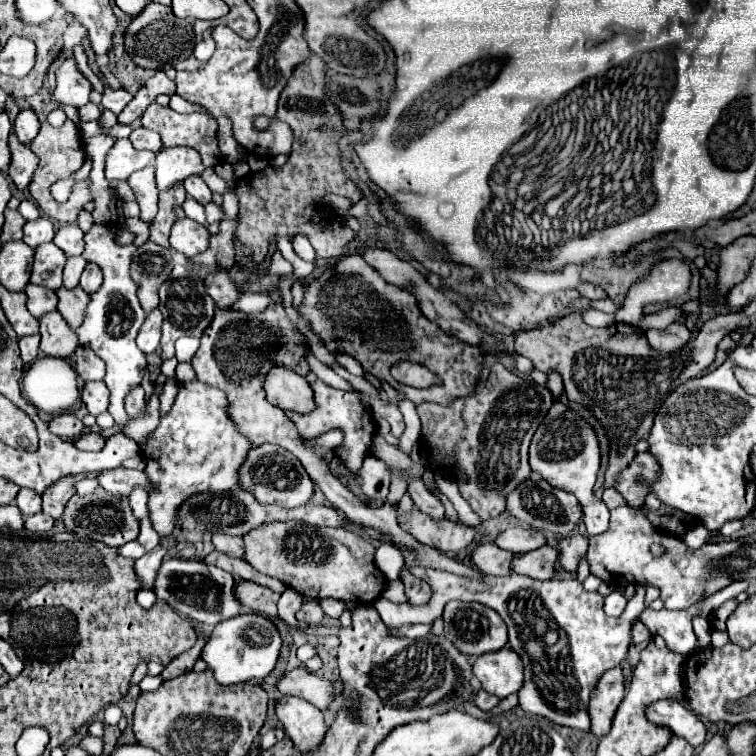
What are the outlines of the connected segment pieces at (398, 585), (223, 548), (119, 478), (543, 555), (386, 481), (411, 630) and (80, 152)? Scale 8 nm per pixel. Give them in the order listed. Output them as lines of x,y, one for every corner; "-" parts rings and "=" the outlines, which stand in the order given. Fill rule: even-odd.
392,580
390,586
386,586
386,596
388,600
398,600
398,602
408,602
406,594
404,594
404,586
400,580
=
214,534
212,536
212,544
216,546
216,550
228,554
228,556
238,556
244,558
244,542
242,538
234,538
234,536
224,536
224,534
=
128,468
106,470
98,476
98,482
102,488
106,488
108,494
114,494
120,498
128,498
136,486
140,486
146,492
154,490
150,478
142,470
128,470
=
540,546
532,552
516,556
510,564
510,570
514,574
524,574
530,578
548,580
554,574
556,562
558,562
558,550
550,548
550,546
=
368,452
358,476
360,476
360,490
364,492
366,498
386,500
390,488
390,474
386,470
386,462
=
402,626
400,634
406,638
418,638
418,636
426,636
430,632
430,626
=
66,120
64,126
52,128
48,122
44,122
42,128
40,128
40,132
38,132
38,136
32,140
30,150
40,158
40,164
38,164
38,168
36,168
34,176
32,176
32,182
30,182
30,186
28,186
28,192
34,196
36,204
40,206
40,210
42,210
46,216
50,216
50,218
54,218
54,220
58,220
58,222
62,222
62,224
76,222
78,210
80,210
86,202
92,200
92,196
90,196
90,192
88,192
88,182
84,180
84,182
76,184
76,188
72,190
72,194
70,194
70,198
68,198
66,204
54,202
54,198
52,198
52,194
50,194
50,186
52,186
56,180
60,180
60,178
68,178
68,176
70,176
72,172
76,172
76,170
84,164
84,160
86,160
86,152
84,152
84,144
82,144
82,136
80,136
78,124
74,124
72,120

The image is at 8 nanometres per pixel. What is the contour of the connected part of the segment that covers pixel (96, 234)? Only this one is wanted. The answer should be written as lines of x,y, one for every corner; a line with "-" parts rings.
92,224
92,228
86,232
86,250
84,258
88,262
94,262
102,266
104,272
104,284
96,294
90,294
90,306
86,308
86,318
82,326
76,330
80,344
92,348
104,362
106,362
106,376
104,382
110,390
110,406
108,412
120,424
124,430
128,424
128,414
124,410
124,398
128,392
136,386
140,386
144,372
146,372
146,354
136,346
136,334
146,318
146,312
142,310
138,296
136,296
136,286
130,280
130,262
132,254
136,252
134,244
118,244
116,242
116,226
114,224

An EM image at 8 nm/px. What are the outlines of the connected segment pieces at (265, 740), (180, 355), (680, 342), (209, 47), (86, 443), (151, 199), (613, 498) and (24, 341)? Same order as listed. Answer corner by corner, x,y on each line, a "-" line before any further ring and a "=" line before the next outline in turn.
274,728
262,736
261,747
269,749
274,746
277,742
281,741
285,736
284,730
=
180,338
176,342
176,358
178,362
190,362
199,348
198,338
=
672,322
666,330
648,330
646,338
654,350
674,352
680,350
690,340
690,332
682,322
=
206,36
206,38
202,38
202,40
196,44
194,56
196,56
198,60
208,60
212,54
214,54
214,40
212,40
210,36
=
82,434
80,438
74,440
74,446
78,450
90,450
90,452
98,452
98,448
102,448
106,444
106,440
100,434
=
146,166
140,172
134,172
128,180
130,188
136,194
140,204
140,218
144,222
152,222
154,214
158,212
158,188
154,180
154,166
=
606,488
602,500
606,502
606,506
608,506
610,510
616,508
616,506
624,506
624,504
626,504
626,500
622,498
622,494
618,494
618,490
614,490
614,488
=
38,334
20,338
20,352
22,352
22,360
26,364
30,364
30,362
34,362
38,358
38,344
40,344
40,336

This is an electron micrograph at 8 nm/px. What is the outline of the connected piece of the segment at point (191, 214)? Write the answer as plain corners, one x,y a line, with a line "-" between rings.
186,198
186,202
184,202
184,212
186,212
186,216
188,218
192,218
192,220
196,220
198,224
204,224
206,222
206,214
204,214
204,206
202,204
198,204
198,202
194,202
194,198

